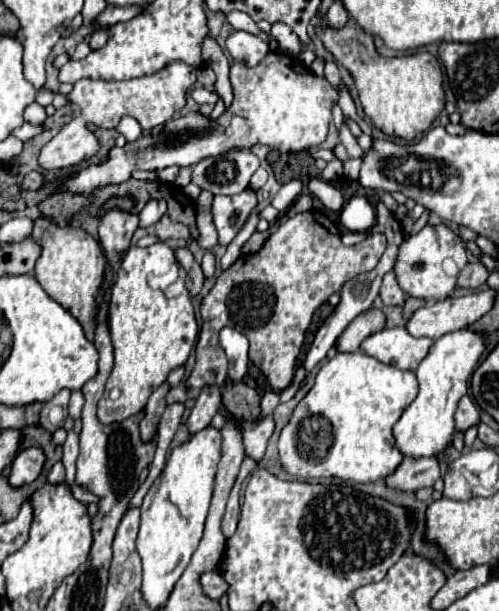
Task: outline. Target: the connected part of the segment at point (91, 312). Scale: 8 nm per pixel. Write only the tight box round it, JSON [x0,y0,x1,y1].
[32,217,106,341]

